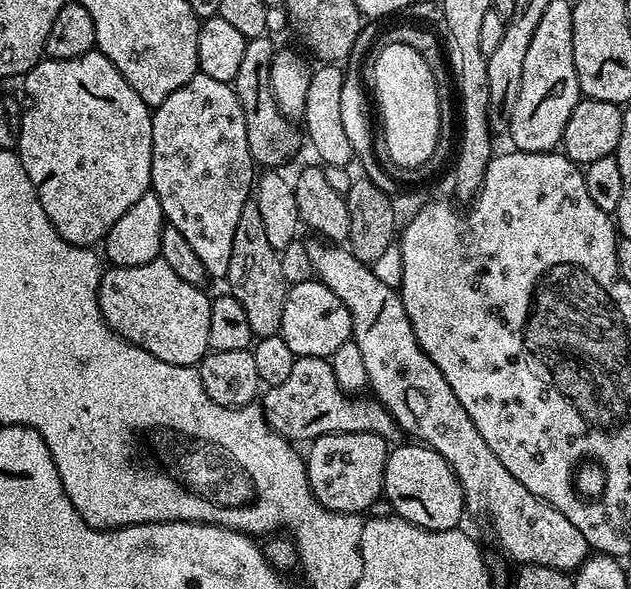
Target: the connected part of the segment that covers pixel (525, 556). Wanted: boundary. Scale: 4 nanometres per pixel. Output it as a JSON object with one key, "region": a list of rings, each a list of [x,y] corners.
{"region":[[[317,237],[310,240],[305,247],[305,255],[313,266],[312,274],[320,283],[327,285],[327,289],[331,289],[331,293],[335,293],[335,297],[339,297],[339,301],[343,301],[343,305],[349,310],[353,326],[351,339],[359,345],[359,353],[363,357],[363,366],[367,368],[369,378],[367,387],[377,402],[389,410],[404,434],[406,431],[418,444],[430,447],[432,451],[439,453],[439,457],[448,461],[449,468],[454,471],[461,483],[466,512],[470,516],[486,515],[489,518],[489,527],[493,530],[498,545],[517,562],[517,565],[547,565],[551,569],[559,569],[566,573],[576,572],[591,554],[587,537],[583,537],[583,533],[575,529],[575,525],[571,525],[571,521],[567,521],[567,517],[563,517],[559,509],[547,505],[547,501],[535,497],[531,489],[519,485],[519,481],[515,481],[515,477],[507,473],[503,461],[499,461],[499,457],[491,453],[487,441],[483,441],[479,429],[475,429],[467,409],[463,409],[459,397],[455,397],[451,385],[447,385],[447,377],[443,377],[435,361],[431,361],[431,357],[423,353],[411,329],[407,311],[403,309],[400,294],[394,288],[383,285],[383,281],[375,277],[372,266],[356,259],[348,246],[326,245]]]}

